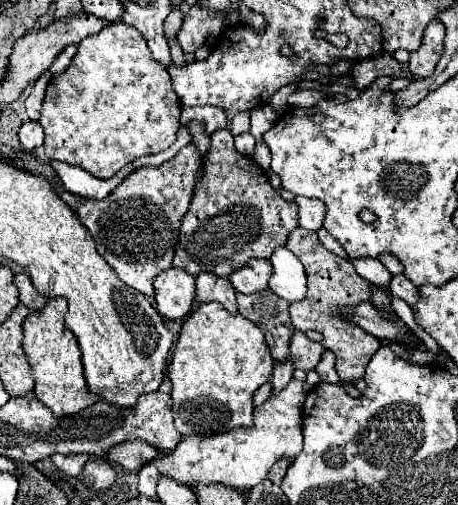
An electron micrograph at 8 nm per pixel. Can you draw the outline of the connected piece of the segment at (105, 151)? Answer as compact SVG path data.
M116 21L106 25L98 35L86 37L78 45L78 53L74 55L70 67L62 75L50 79L40 117L40 125L46 133L44 149L48 159L78 165L94 177L108 179L134 159L168 149L176 141L180 107L182 103L172 89L166 67L156 63L142 33L128 23Z

